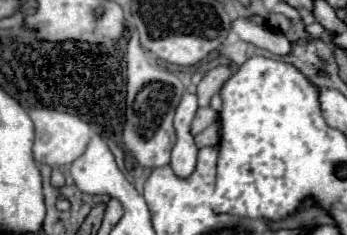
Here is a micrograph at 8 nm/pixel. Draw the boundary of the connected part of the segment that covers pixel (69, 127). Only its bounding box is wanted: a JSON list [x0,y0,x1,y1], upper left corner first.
[30,109,92,167]

